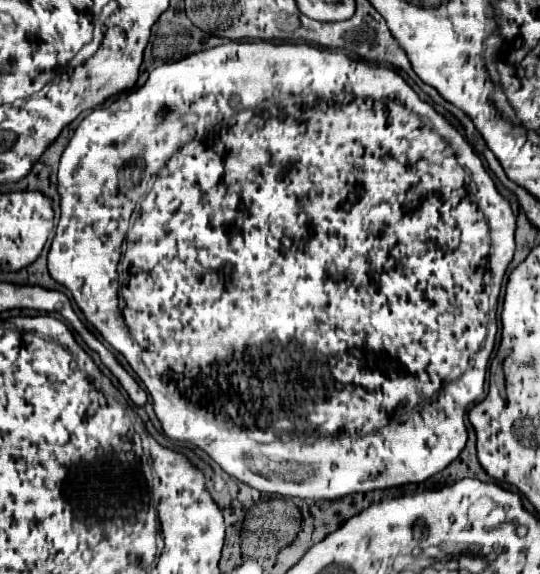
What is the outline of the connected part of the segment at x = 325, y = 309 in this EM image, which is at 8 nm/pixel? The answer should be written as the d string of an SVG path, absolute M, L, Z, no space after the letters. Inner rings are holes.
M229 41L223 45L217 45L207 51L193 53L181 61L165 63L151 71L147 83L139 89L121 93L115 101L109 105L103 105L95 111L91 111L81 125L75 129L75 135L71 137L67 149L61 155L59 163L59 179L57 189L61 195L61 217L55 229L55 237L51 241L49 249L49 273L51 277L67 287L87 317L87 321L103 335L103 339L123 357L129 361L133 371L139 375L139 379L145 383L153 397L155 415L165 431L167 437L177 441L189 441L197 445L199 449L207 451L215 463L223 467L231 477L237 477L239 481L251 485L257 491L269 491L279 493L287 497L299 497L299 499L339 499L351 493L367 493L375 489L391 489L399 485L409 483L421 483L429 479L431 475L443 471L451 461L455 461L467 443L467 427L465 427L465 415L469 411L469 405L477 403L483 397L483 383L487 375L489 357L495 343L497 323L495 323L495 309L497 299L501 293L501 283L507 271L507 265L511 263L515 252L515 229L516 217L511 209L511 203L507 197L503 197L497 189L489 173L485 171L481 159L465 141L465 137L441 115L437 113L429 103L421 101L419 95L405 83L405 79L391 67L375 65L359 59L351 59L343 51L323 51L309 43L273 43L273 41L255 41L255 43L243 43L243 41ZM145 273L155 273L151 279L147 279L147 293L137 293L137 275L139 281L145 277ZM263 355L283 355L283 359L263 359Z

